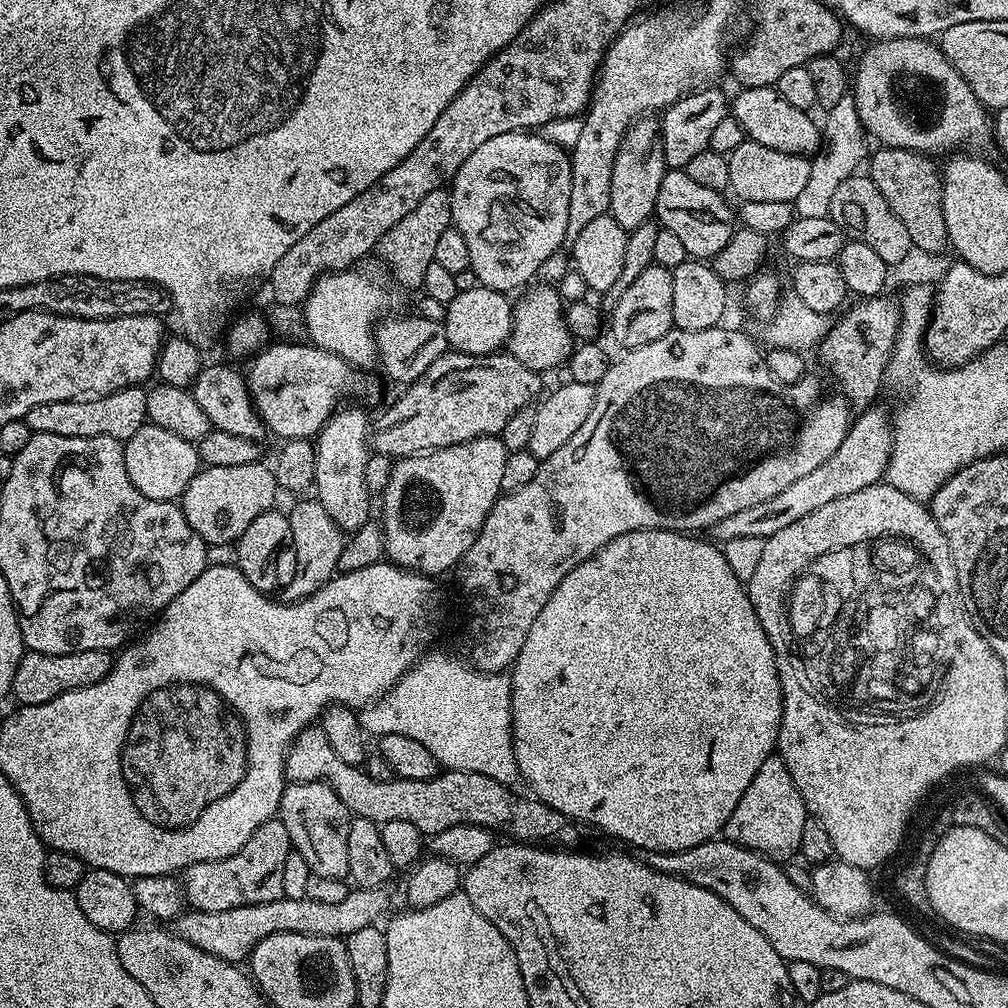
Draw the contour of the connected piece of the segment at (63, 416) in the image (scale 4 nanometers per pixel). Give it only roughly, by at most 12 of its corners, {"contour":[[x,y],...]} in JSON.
{"contour":[[147,391],[45,402],[29,433],[126,441],[146,423]]}

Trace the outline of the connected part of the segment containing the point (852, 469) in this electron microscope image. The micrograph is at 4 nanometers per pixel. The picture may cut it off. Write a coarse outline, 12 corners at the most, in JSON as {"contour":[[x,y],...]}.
{"contour":[[890,416],[853,419],[842,446],[786,490],[722,518],[711,539],[767,538],[885,479]]}

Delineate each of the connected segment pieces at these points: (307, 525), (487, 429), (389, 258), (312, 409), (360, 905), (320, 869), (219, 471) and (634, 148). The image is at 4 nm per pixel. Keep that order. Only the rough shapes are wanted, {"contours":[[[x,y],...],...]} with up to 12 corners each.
{"contours":[[[315,498],[287,513],[300,565],[283,585],[288,602],[337,575],[346,533]],[[501,350],[440,356],[380,417],[372,452],[499,436],[541,373]],[[451,191],[426,194],[382,234],[378,256],[404,288],[423,289]],[[269,343],[246,371],[281,441],[315,437],[376,384],[338,354]],[[387,887],[342,902],[281,898],[185,910],[178,938],[234,965],[270,934],[346,938],[379,921]],[[289,783],[278,818],[313,876],[344,880],[352,813]],[[264,462],[201,467],[178,503],[205,544],[273,511]],[[659,119],[628,127],[608,212],[625,232],[653,219],[665,171]]]}

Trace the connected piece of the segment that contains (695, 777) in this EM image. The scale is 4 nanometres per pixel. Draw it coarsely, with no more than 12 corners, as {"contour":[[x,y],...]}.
{"contour":[[634,530],[512,663],[535,799],[723,833],[784,695],[745,581]]}

